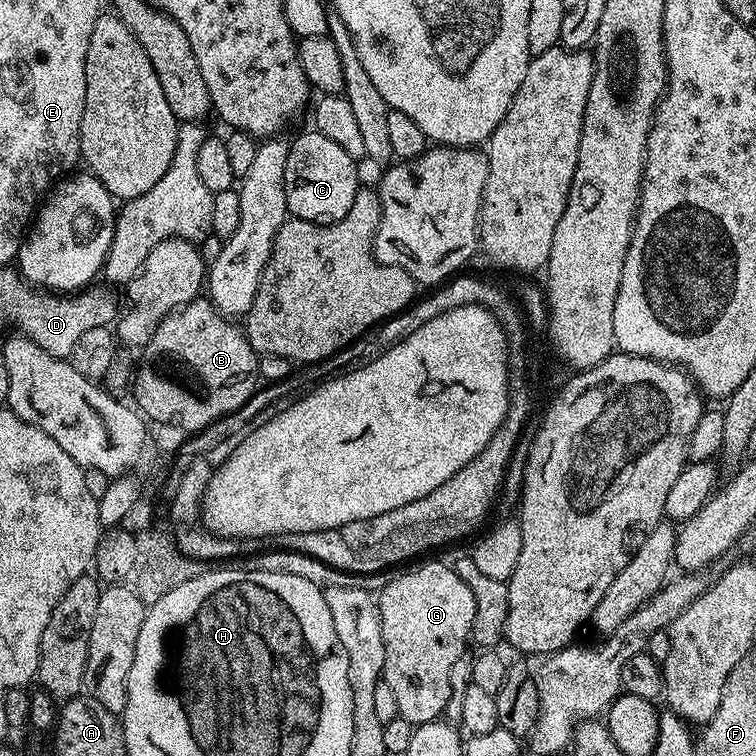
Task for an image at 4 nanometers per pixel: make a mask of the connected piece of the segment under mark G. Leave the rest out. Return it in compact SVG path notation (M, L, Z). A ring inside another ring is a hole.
M428 560L401 576L393 575L388 585L380 589L378 599L382 618L382 642L386 650L382 682L390 686L394 699L398 701L399 719L414 726L441 719L451 694L450 670L454 670L454 662L458 662L458 658L465 655L464 643L467 645L472 635L476 607L474 594L470 594L470 586L462 582L451 563Z

